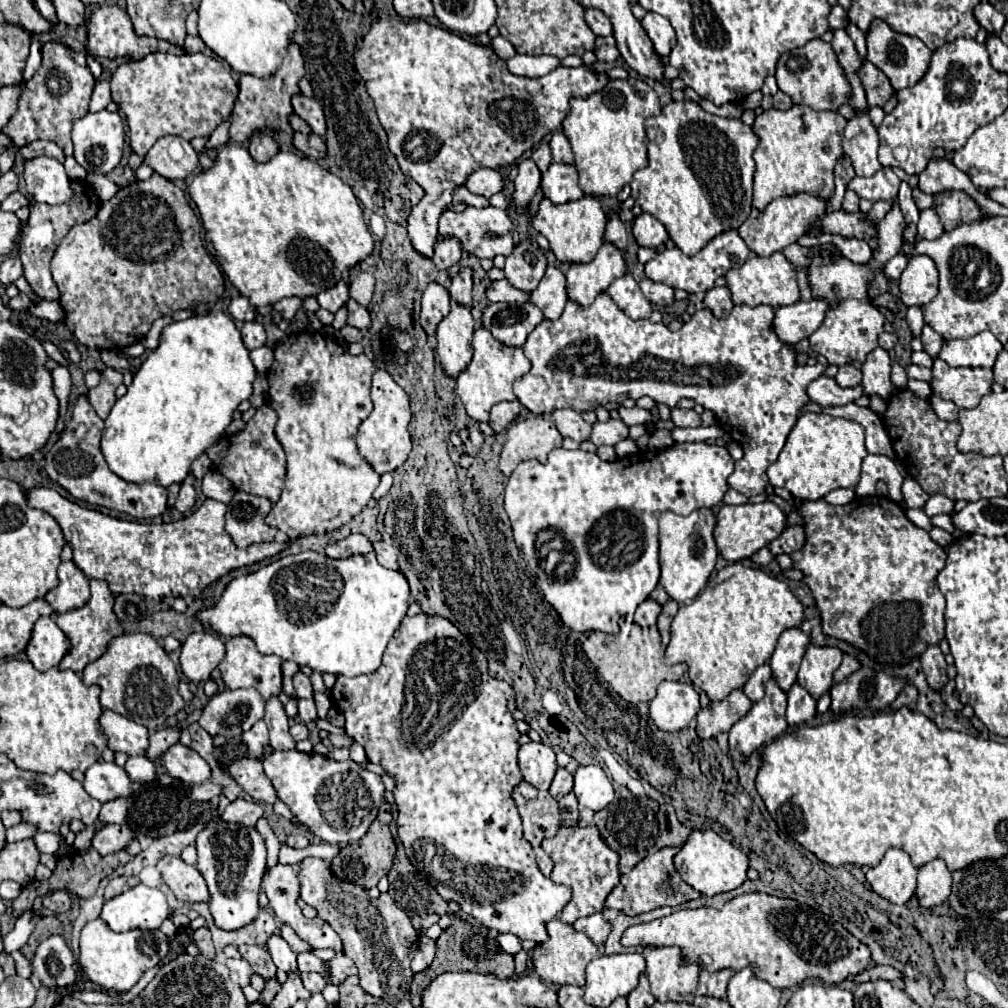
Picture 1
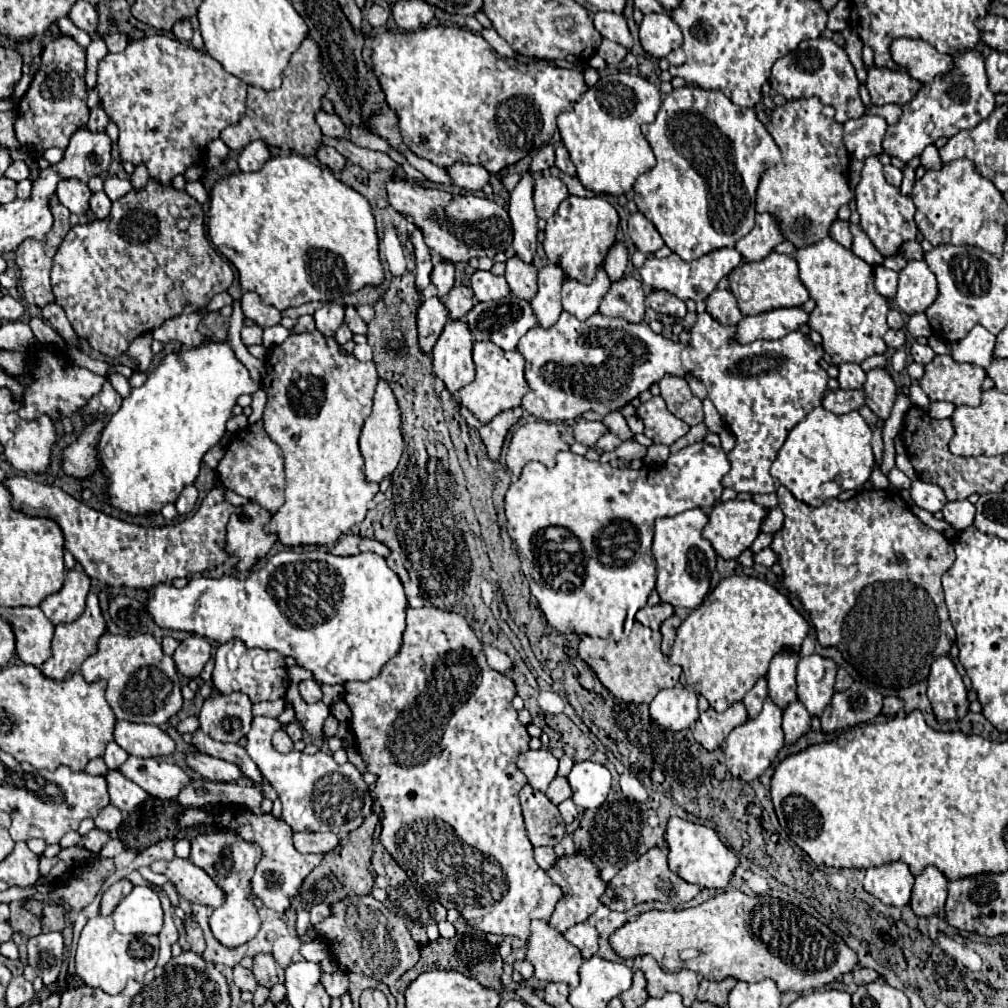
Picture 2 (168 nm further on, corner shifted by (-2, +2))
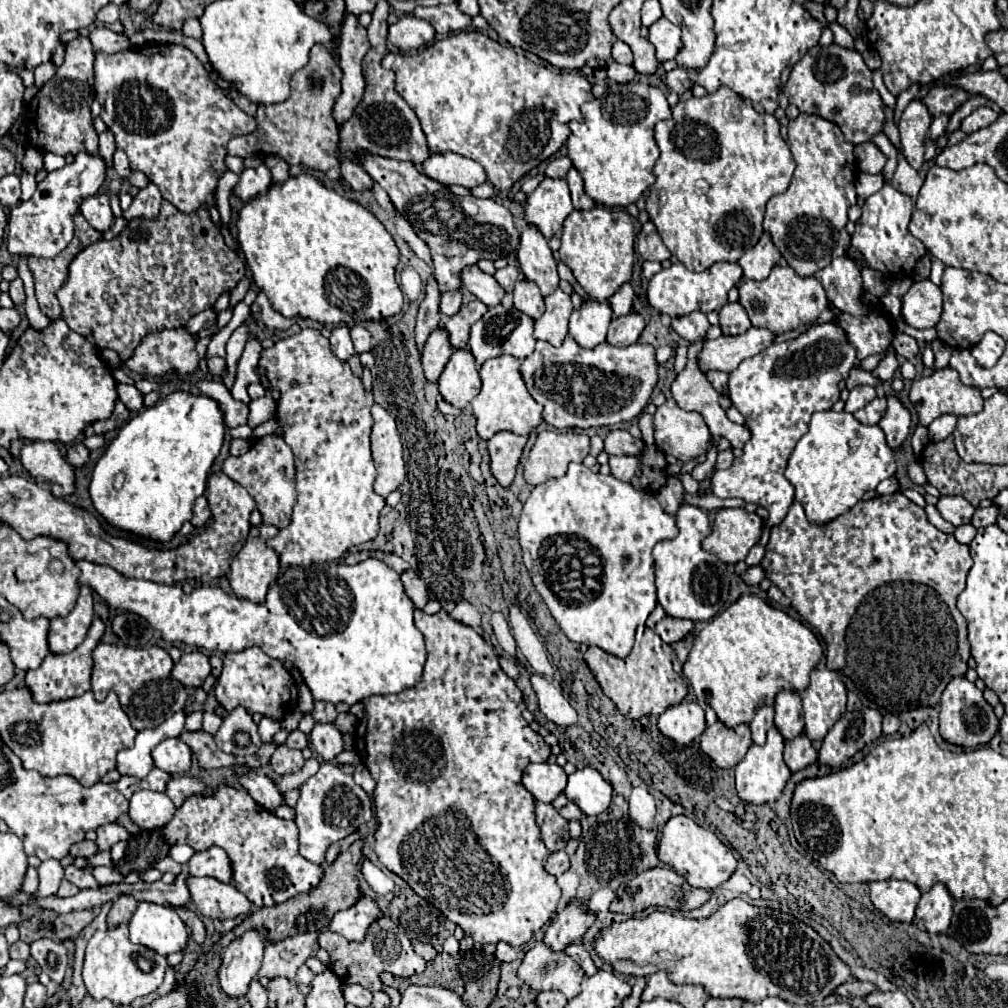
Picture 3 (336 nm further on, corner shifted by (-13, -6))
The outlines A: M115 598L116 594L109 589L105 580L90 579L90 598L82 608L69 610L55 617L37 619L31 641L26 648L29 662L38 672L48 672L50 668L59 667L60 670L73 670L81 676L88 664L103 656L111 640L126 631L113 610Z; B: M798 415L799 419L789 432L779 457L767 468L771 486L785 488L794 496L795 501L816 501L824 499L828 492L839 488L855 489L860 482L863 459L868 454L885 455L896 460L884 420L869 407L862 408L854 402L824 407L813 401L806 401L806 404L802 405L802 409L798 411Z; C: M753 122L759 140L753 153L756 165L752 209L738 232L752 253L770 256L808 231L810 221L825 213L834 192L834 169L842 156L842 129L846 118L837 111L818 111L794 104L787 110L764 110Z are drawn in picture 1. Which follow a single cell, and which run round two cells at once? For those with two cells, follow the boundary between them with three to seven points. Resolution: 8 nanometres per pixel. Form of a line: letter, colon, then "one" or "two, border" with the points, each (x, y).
A: two, border (55, 617), (56, 625), (66, 636), (71, 646), (58, 663), (59, 666)
B: two, border (799, 415), (806, 411), (824, 412), (857, 421), (864, 428), (865, 447), (868, 453)
C: two, border (829, 199), (814, 193), (801, 191), (776, 197), (761, 209), (752, 207)

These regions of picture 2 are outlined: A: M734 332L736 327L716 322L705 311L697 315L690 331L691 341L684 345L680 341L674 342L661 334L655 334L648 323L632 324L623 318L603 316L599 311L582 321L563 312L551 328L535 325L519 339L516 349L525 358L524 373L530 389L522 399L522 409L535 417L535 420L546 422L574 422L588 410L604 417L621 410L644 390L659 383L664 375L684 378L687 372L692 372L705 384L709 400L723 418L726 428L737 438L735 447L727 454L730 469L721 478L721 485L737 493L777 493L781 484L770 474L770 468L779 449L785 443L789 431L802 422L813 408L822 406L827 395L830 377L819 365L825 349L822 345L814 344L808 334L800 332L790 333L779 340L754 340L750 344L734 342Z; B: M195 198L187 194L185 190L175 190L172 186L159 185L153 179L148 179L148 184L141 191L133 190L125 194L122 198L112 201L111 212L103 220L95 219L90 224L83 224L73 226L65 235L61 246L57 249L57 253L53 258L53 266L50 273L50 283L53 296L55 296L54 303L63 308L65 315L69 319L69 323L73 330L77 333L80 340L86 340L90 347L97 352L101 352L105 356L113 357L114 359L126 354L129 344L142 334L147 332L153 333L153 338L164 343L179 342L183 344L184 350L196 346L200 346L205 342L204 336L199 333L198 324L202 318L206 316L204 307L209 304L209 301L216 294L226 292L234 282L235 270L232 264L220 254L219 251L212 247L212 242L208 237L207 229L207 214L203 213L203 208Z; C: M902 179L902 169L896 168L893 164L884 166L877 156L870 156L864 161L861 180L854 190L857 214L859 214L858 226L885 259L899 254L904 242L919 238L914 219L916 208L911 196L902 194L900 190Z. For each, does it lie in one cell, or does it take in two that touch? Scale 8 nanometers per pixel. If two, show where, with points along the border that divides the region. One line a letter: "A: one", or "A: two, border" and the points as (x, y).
A: one
B: two, border (203, 309), (198, 308), (186, 314), (170, 317), (159, 327), (151, 331)
C: two, border (883, 165), (882, 174), (884, 177), (893, 185), (899, 187)

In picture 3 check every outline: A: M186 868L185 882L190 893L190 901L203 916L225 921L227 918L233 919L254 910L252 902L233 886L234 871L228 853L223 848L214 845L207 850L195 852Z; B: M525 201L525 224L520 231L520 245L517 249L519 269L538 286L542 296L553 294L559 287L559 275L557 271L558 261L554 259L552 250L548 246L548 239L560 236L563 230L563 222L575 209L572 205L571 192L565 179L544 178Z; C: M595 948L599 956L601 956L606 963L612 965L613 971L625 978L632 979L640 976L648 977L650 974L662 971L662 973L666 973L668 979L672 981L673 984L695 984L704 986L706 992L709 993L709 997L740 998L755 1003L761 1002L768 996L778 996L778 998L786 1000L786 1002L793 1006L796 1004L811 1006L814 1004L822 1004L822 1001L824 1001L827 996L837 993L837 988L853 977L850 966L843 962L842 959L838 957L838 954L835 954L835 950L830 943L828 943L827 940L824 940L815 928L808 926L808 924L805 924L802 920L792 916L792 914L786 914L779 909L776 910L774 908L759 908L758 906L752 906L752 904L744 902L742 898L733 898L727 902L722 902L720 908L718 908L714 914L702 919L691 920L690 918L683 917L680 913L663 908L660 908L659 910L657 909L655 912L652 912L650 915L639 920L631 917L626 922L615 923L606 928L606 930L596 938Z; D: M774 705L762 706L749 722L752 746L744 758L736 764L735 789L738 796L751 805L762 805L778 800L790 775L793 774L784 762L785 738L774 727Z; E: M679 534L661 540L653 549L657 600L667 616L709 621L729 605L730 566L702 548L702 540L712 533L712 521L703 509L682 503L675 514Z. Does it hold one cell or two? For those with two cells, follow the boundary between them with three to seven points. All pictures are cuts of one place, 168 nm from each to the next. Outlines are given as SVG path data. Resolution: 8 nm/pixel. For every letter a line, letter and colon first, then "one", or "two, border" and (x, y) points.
A: two, border (187, 872), (197, 876), (215, 877), (219, 881), (232, 884)
B: two, border (525, 223), (532, 224), (547, 239)
C: one
D: two, border (773, 726), (766, 732), (766, 739), (762, 744), (752, 743)
E: one

